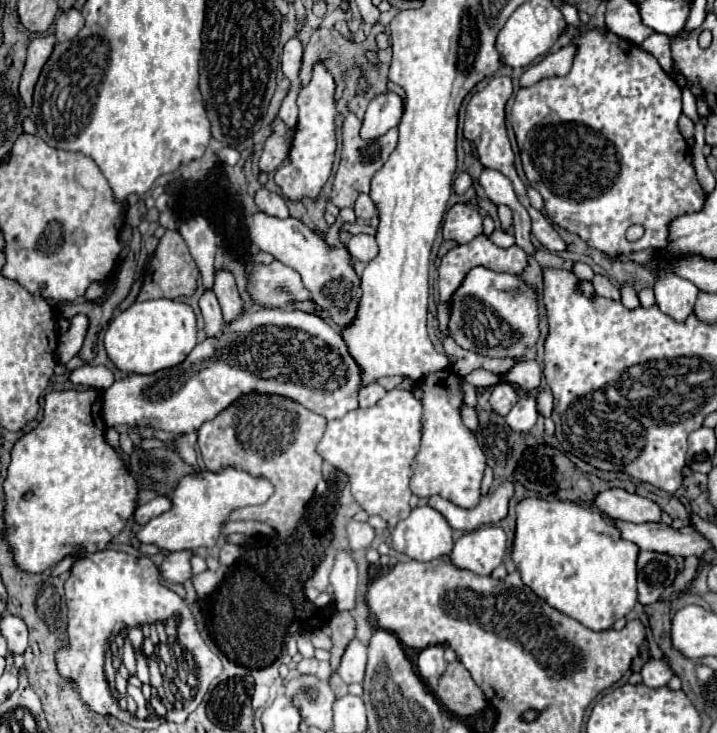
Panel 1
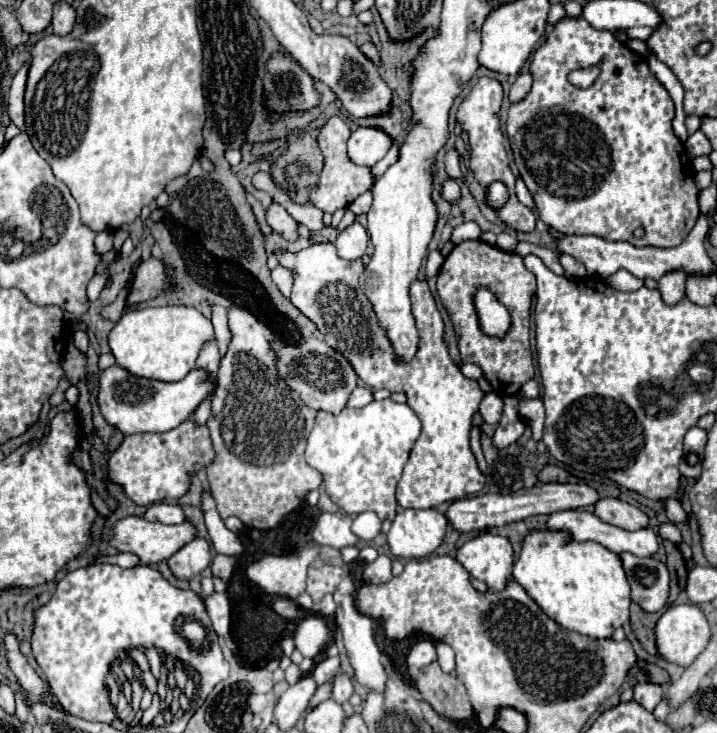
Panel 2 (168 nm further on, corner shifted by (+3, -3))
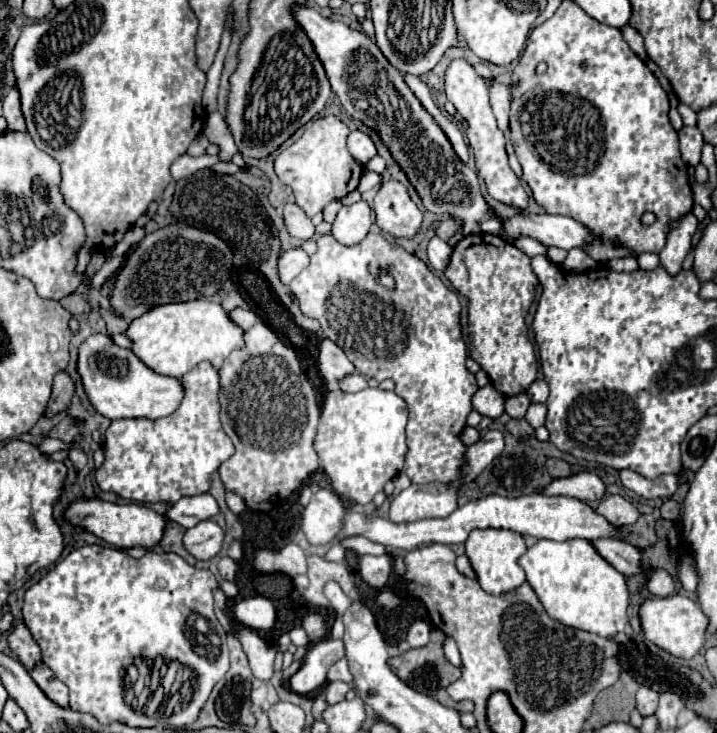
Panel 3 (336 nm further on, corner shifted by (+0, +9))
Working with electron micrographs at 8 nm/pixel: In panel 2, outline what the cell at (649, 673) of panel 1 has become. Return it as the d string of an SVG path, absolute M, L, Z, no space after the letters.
M644 682L644 684L634 686L634 700L640 702L648 710L654 710L656 704L662 700L662 696L664 696L664 686L660 684Z

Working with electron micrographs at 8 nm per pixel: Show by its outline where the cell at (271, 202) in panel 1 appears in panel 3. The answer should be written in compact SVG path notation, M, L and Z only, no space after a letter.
M285 204L283 218L291 236L301 238L301 240L309 240L315 236L315 226L311 218L297 204Z

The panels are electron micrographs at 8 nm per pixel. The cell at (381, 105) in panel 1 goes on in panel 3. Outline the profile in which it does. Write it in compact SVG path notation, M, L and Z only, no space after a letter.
M353 130L353 132L349 134L347 146L349 146L351 156L353 156L361 166L367 166L367 162L377 154L373 140L371 140L367 134L359 132L359 130Z

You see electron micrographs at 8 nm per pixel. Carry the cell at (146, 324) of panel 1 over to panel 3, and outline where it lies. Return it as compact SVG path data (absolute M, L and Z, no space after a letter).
M193 300L179 304L165 304L153 308L141 318L129 324L127 336L133 340L133 352L157 374L181 378L199 362L211 362L213 368L221 368L223 360L237 348L245 348L243 330L229 318L227 310L219 302Z

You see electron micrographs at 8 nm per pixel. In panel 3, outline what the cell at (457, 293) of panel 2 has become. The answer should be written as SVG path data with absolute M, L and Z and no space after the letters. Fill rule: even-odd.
M475 234L465 236L455 248L445 270L445 276L455 286L457 292L469 298L469 356L481 366L489 376L491 384L499 394L517 396L525 392L536 379L539 362L533 344L527 334L525 314L535 298L535 288L539 284L537 276L531 272L531 258L523 254L513 244L507 244L501 236ZM461 262L465 262L467 272L461 272Z

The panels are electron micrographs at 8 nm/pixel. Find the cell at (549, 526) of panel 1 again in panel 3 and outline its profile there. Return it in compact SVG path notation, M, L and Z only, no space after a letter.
M539 540L519 558L519 564L553 620L603 638L613 638L625 630L629 604L625 576L607 564L589 540Z

